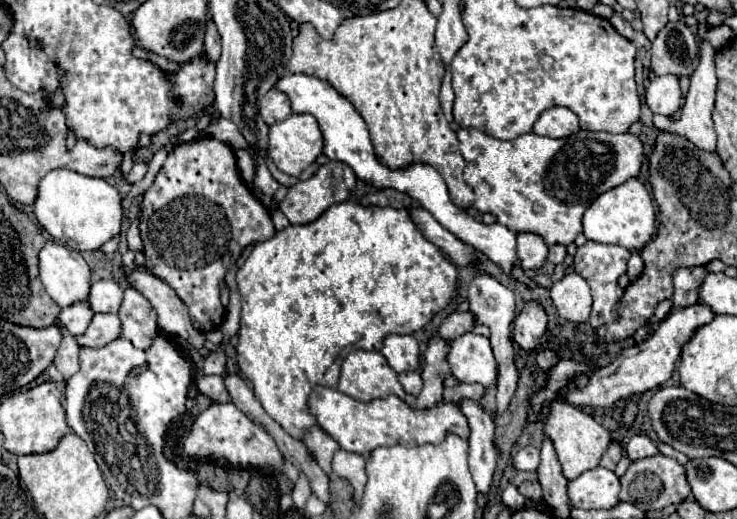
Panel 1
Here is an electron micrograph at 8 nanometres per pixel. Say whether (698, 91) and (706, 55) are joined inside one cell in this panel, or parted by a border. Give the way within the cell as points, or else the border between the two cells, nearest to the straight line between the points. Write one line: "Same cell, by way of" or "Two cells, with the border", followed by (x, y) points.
Same cell, by way of (705, 73)

